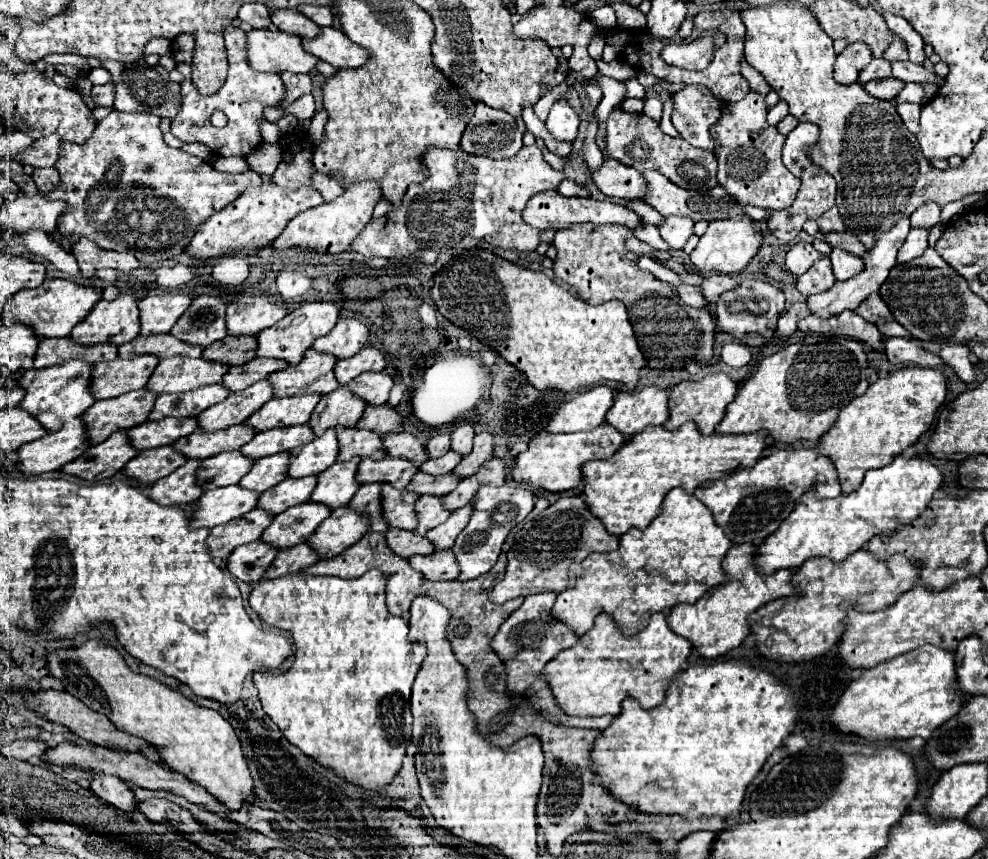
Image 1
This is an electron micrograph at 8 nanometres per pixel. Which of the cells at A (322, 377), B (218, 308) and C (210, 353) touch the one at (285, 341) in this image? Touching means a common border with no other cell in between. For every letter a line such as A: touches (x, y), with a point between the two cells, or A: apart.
A: touches (301, 358)
B: apart
C: touches (257, 346)

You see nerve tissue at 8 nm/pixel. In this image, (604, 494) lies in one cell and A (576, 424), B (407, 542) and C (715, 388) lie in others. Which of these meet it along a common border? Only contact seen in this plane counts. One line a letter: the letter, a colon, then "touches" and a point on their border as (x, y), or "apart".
A: apart
B: apart
C: touches (688, 421)

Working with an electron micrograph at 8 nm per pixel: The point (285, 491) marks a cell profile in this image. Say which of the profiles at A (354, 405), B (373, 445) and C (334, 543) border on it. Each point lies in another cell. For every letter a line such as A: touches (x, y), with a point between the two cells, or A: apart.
A: apart
B: apart
C: apart

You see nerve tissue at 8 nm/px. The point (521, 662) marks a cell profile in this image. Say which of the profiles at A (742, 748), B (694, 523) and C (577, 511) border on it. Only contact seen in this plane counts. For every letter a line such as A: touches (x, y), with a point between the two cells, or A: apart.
A: touches (609, 724)
B: touches (562, 620)
C: touches (542, 591)

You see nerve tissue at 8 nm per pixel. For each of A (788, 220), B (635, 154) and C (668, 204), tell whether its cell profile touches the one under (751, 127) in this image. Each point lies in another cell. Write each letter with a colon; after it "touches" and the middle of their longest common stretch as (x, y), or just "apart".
A: touches (791, 173)
B: touches (716, 168)
C: touches (730, 195)

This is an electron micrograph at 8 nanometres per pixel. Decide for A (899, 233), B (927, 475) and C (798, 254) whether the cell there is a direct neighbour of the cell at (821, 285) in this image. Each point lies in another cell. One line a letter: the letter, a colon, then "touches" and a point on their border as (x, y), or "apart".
A: touches (822, 291)
B: apart
C: touches (809, 267)

